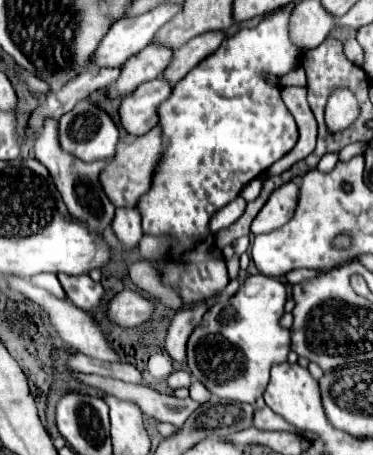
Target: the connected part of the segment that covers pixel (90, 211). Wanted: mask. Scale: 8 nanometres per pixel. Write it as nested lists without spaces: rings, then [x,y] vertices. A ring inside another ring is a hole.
[[[46,118],[42,128],[38,130],[38,136],[34,142],[34,154],[36,154],[36,160],[40,160],[48,168],[48,172],[54,176],[56,188],[62,194],[72,218],[82,220],[90,228],[96,228],[98,232],[102,232],[114,218],[114,204],[106,196],[102,182],[100,182],[100,174],[108,166],[108,160],[84,162],[84,160],[78,160],[78,158],[70,156],[68,152],[64,152],[62,146],[58,144],[58,120],[54,120],[54,118]]]

